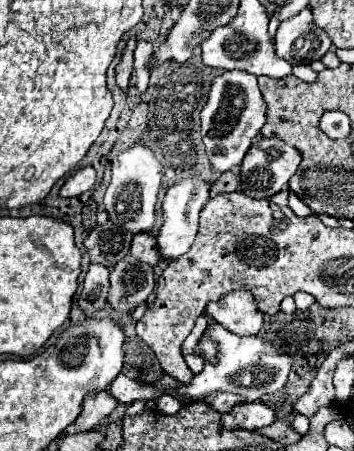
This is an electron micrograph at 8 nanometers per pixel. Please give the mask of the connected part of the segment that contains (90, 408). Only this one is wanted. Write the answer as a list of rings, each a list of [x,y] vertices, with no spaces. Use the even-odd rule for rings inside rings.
[[[107,390],[87,396],[83,400],[83,408],[81,414],[77,416],[77,420],[69,426],[67,432],[87,432],[93,430],[99,422],[103,422],[117,406],[117,400],[113,400],[113,396],[109,396]]]

